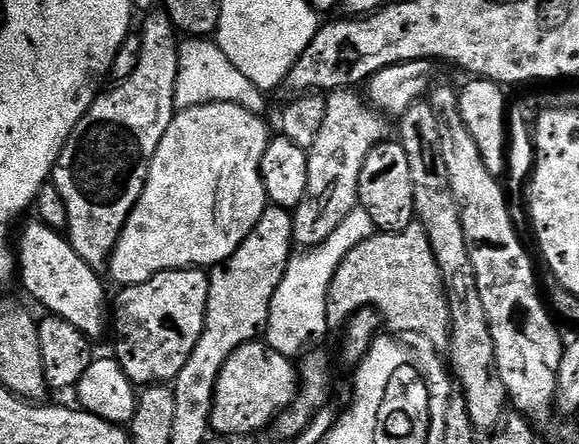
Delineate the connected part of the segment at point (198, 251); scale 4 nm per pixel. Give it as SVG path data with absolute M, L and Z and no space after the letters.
M212 102L203 104L187 110L177 110L173 115L171 124L167 132L163 132L163 140L159 140L159 148L155 148L155 156L149 165L147 180L135 208L129 214L129 219L125 221L125 227L121 229L119 240L115 244L113 254L109 258L107 273L118 282L118 287L141 285L145 281L151 280L157 273L165 271L182 271L190 268L212 268L221 262L225 262L247 240L247 236L259 224L259 216L263 216L267 205L265 189L263 188L263 176L261 175L261 161L263 152L267 152L271 141L269 126L265 123L266 119L259 114L252 114L247 108L239 104L230 102Z

